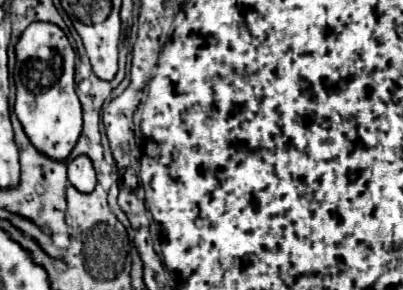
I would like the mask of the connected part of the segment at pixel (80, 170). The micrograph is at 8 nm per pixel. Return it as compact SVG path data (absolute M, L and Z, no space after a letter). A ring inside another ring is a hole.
M76 157L68 163L68 181L80 193L92 193L96 187L96 171L88 157Z

